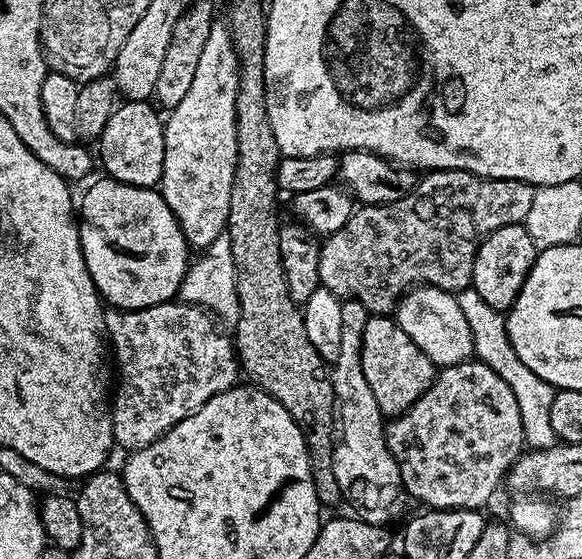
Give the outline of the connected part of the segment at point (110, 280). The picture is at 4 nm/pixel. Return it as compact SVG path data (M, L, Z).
M100 177L100 180L85 193L84 200L81 203L79 200L78 226L86 269L97 291L100 292L101 300L109 308L137 311L177 298L177 291L190 266L190 258L188 259L190 244L182 233L170 205L166 205L159 190L151 187L135 187L119 183L117 179Z

